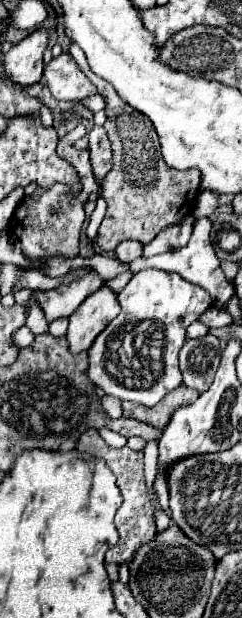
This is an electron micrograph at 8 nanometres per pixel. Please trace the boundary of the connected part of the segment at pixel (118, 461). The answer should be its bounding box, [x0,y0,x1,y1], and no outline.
[77,428,157,564]

